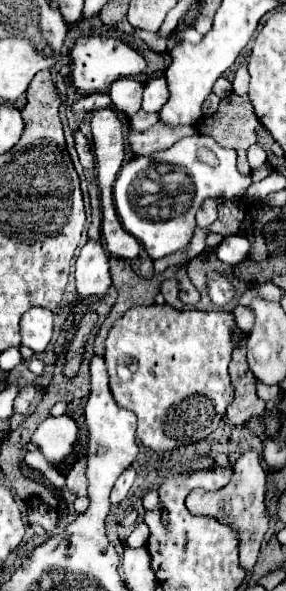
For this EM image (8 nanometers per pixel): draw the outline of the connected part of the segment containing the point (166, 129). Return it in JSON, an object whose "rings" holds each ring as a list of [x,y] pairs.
{"rings":[[[154,124],[152,128],[143,133],[138,133],[129,125],[128,142],[130,142],[130,150],[136,156],[148,156],[152,152],[160,152],[170,148],[174,142],[186,138],[186,136],[194,136],[198,130],[196,126],[168,126],[168,124]]]}

